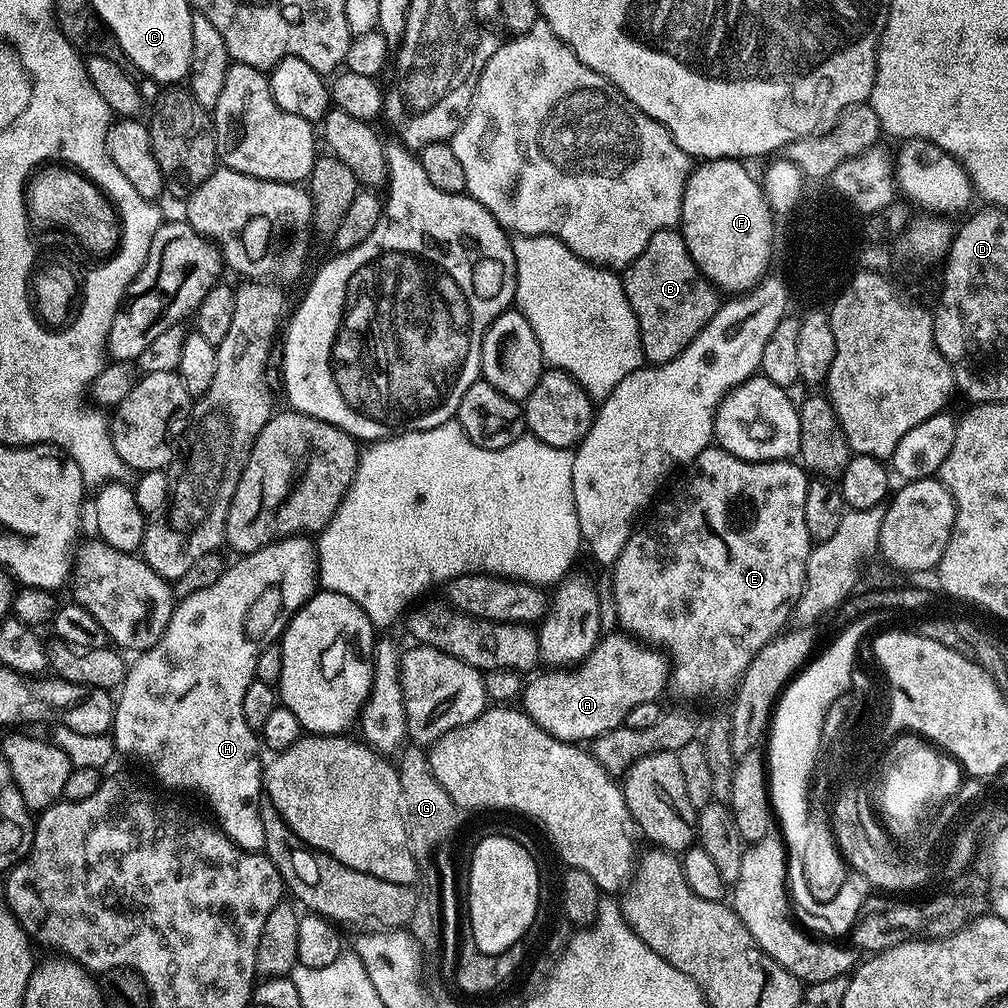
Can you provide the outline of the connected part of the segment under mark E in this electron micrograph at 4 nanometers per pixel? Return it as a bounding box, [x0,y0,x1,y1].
[612,446,814,694]

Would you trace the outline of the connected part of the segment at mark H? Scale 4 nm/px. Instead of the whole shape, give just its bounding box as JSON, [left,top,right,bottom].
[111,536,318,852]

